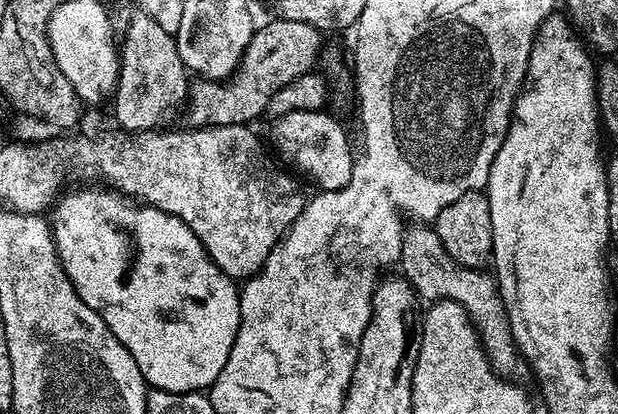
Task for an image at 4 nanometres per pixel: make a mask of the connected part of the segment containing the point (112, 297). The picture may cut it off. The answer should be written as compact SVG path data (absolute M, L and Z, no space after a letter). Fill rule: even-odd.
M76 187L73 193L65 192L51 206L50 224L52 226L52 238L56 244L56 250L60 256L62 267L70 279L70 283L78 295L114 331L118 343L134 355L134 363L138 363L138 371L142 371L145 382L152 389L161 389L162 391L174 391L175 393L198 393L207 390L218 379L222 367L226 367L226 359L230 359L230 347L234 347L238 327L240 326L240 289L237 282L231 277L227 277L223 271L214 263L214 259L206 251L204 244L186 227L186 223L181 217L175 217L173 213L167 213L161 209L155 209L153 205L136 204L122 193L117 193L111 187L99 187L100 189L84 189L88 187Z

